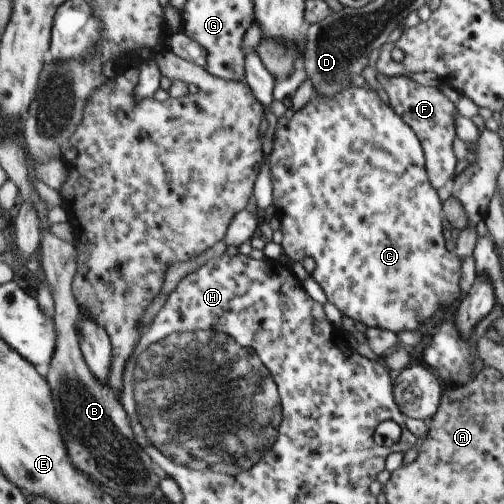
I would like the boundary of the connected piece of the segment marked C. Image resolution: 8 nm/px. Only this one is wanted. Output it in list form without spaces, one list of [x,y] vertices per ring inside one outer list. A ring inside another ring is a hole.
[[[367,84],[362,87],[349,85],[334,97],[317,97],[312,94],[309,104],[295,111],[291,118],[278,117],[272,142],[272,150],[267,158],[272,178],[272,204],[280,221],[282,252],[291,261],[301,261],[305,256],[313,258],[314,268],[310,277],[323,290],[327,303],[331,303],[342,316],[354,322],[362,322],[367,327],[389,330],[394,335],[401,330],[417,330],[425,320],[441,313],[459,296],[460,264],[459,257],[445,250],[443,242],[443,224],[441,224],[441,202],[428,180],[425,164],[425,152],[421,140],[390,106],[384,105],[375,91]]]

